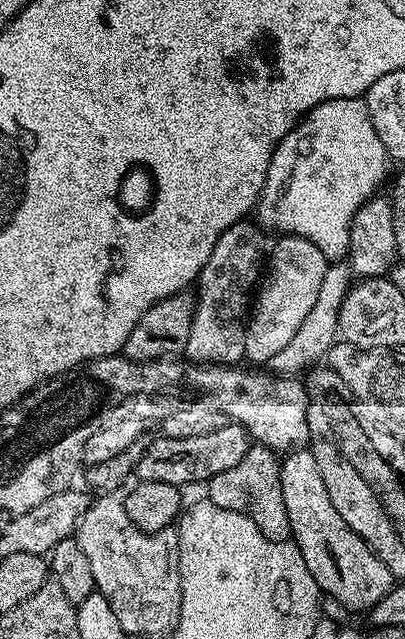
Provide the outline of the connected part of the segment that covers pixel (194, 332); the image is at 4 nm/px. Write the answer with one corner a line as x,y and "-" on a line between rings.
248,219
240,220
219,234
211,250
211,258
207,258
203,270
196,278
197,305
190,337
183,351
192,363
237,366
245,360
247,313
251,308
255,285
263,272
263,257
267,252
267,244
265,248
265,240
261,237
262,229
256,223
249,223

